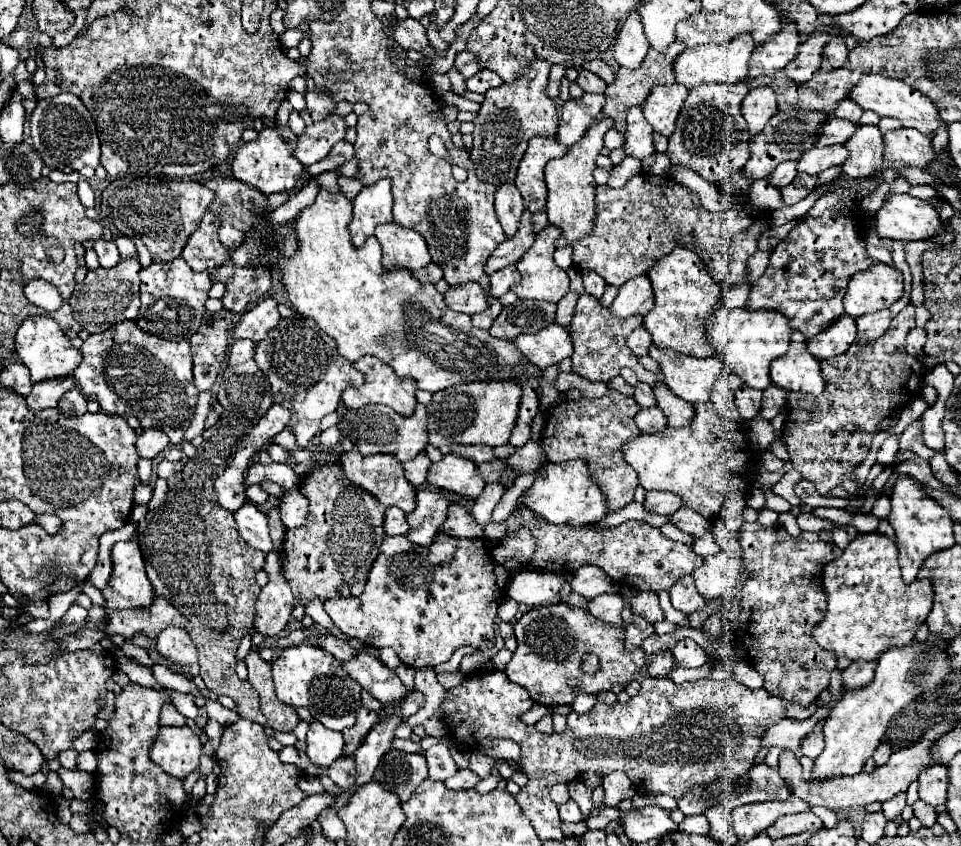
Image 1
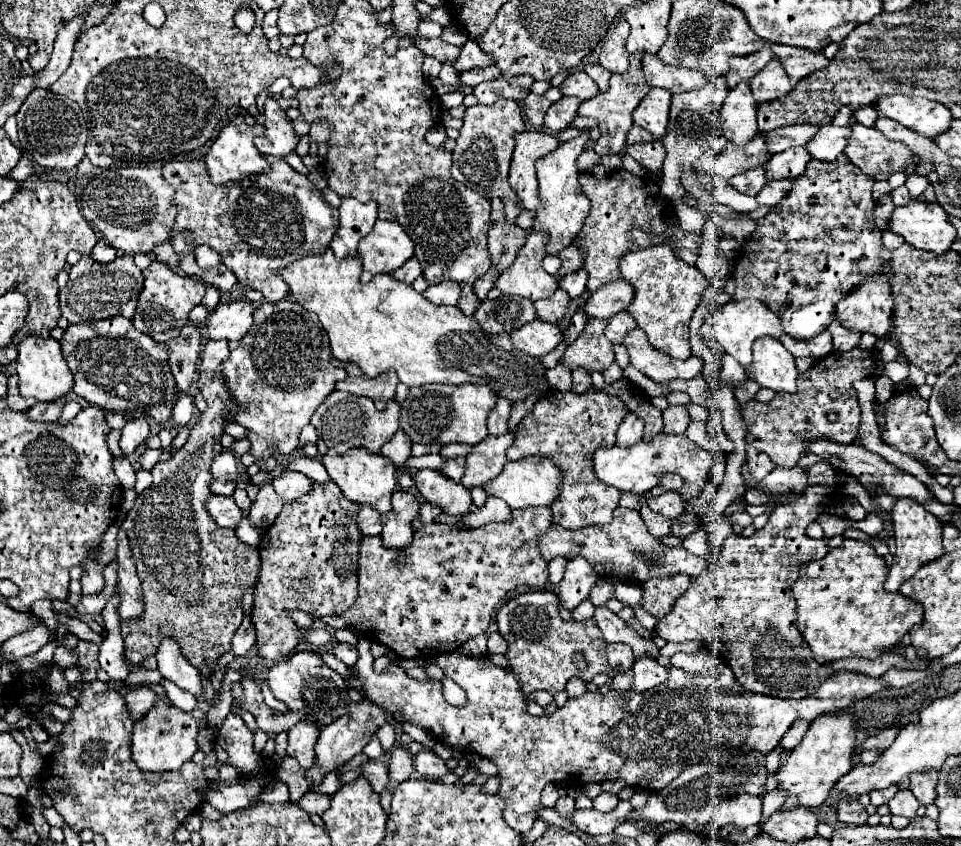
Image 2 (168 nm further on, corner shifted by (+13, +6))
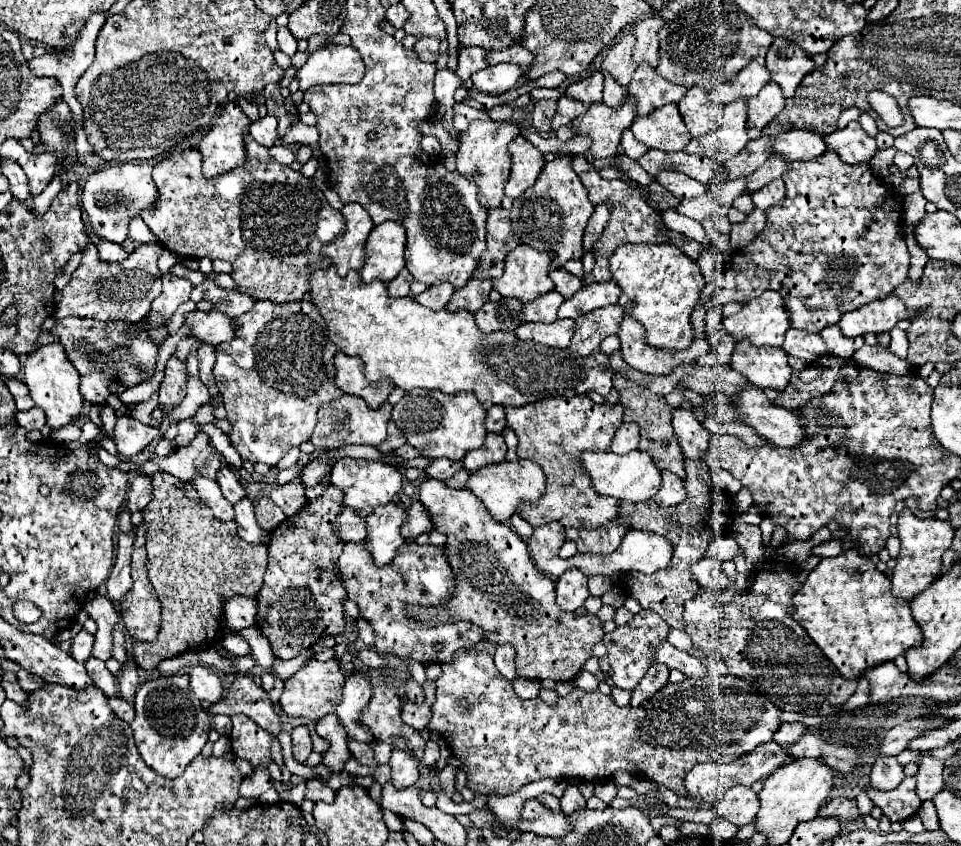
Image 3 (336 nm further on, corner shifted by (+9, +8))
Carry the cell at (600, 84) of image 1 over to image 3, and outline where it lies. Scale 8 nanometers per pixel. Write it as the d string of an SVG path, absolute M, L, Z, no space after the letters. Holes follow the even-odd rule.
M595 72L591 76L587 76L585 80L571 84L565 90L565 96L573 98L573 100L579 100L585 106L601 102L601 98L603 98L603 72Z

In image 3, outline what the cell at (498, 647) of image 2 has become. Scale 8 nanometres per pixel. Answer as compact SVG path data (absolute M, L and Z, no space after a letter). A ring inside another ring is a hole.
M499 644L495 650L495 666L503 678L513 682L517 676L515 672L515 648L511 644Z

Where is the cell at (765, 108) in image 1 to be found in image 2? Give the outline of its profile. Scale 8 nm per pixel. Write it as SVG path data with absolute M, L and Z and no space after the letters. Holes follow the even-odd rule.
M737 84L729 90L721 110L721 130L737 146L747 144L757 134L757 102L749 84Z

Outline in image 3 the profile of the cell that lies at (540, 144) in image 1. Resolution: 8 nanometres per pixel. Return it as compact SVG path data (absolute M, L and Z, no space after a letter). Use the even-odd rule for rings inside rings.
M523 136L511 140L509 152L511 152L511 174L505 186L505 196L519 198L525 192L525 188L535 184L537 176L545 166L545 160L543 154Z

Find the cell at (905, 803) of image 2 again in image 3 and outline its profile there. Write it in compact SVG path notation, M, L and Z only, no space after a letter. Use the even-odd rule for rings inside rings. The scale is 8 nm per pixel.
M905 776L903 782L889 792L873 790L873 786L867 784L867 796L875 806L879 806L883 810L883 814L891 822L905 822L921 806L921 800L915 794L915 778L913 776Z

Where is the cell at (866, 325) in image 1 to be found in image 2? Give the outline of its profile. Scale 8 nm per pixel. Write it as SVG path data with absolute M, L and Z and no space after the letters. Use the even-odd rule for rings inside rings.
M837 318L833 320L833 324L829 324L827 330L833 336L833 348L837 352L849 352L849 350L853 350L859 344L859 340L861 340L859 332L853 332L853 330L845 328Z

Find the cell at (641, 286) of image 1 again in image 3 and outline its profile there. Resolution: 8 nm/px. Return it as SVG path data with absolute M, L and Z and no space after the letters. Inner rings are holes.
M609 280L605 284L593 282L589 286L583 286L571 300L565 300L559 308L559 318L579 318L585 312L591 312L595 308L603 308L609 304L617 304L621 294L621 288L617 282Z

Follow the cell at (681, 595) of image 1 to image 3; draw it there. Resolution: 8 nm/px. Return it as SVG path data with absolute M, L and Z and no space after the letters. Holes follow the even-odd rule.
M685 460L685 490L687 498L679 506L661 508L655 506L653 500L647 502L621 502L617 520L629 524L635 530L649 530L661 534L673 542L673 558L665 570L657 570L653 574L625 574L623 576L623 590L627 588L627 596L635 598L641 608L657 612L671 628L685 628L683 622L683 604L689 598L697 596L697 580L691 574L691 564L701 558L699 546L705 546L719 536L719 532L731 522L733 518L733 502L731 494L711 482L709 466L703 460Z

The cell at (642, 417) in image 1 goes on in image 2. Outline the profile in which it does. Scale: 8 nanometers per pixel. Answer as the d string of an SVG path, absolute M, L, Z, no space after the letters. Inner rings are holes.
M629 412L623 422L619 424L617 430L617 444L619 446L631 446L637 444L643 438L643 426L645 422L639 416L633 416L633 412Z

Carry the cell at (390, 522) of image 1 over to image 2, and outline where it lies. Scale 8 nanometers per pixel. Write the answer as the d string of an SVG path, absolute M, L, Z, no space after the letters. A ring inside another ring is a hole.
M361 506L355 522L363 536L379 536L381 534L381 514L375 508Z

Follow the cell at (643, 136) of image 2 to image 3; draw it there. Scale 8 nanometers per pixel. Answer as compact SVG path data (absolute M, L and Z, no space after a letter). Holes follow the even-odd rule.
M625 130L625 132L623 132L621 146L623 146L623 152L625 152L631 160L639 160L639 158L647 152L647 148L645 148L645 146L641 146L641 142L639 142L639 140L635 140L635 136L633 136L633 132L631 132L631 130Z

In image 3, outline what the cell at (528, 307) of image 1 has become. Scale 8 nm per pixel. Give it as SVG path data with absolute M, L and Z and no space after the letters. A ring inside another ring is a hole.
M501 298L499 302L487 302L477 314L475 322L483 332L495 332L495 330L515 330L521 320L521 300L517 298Z

